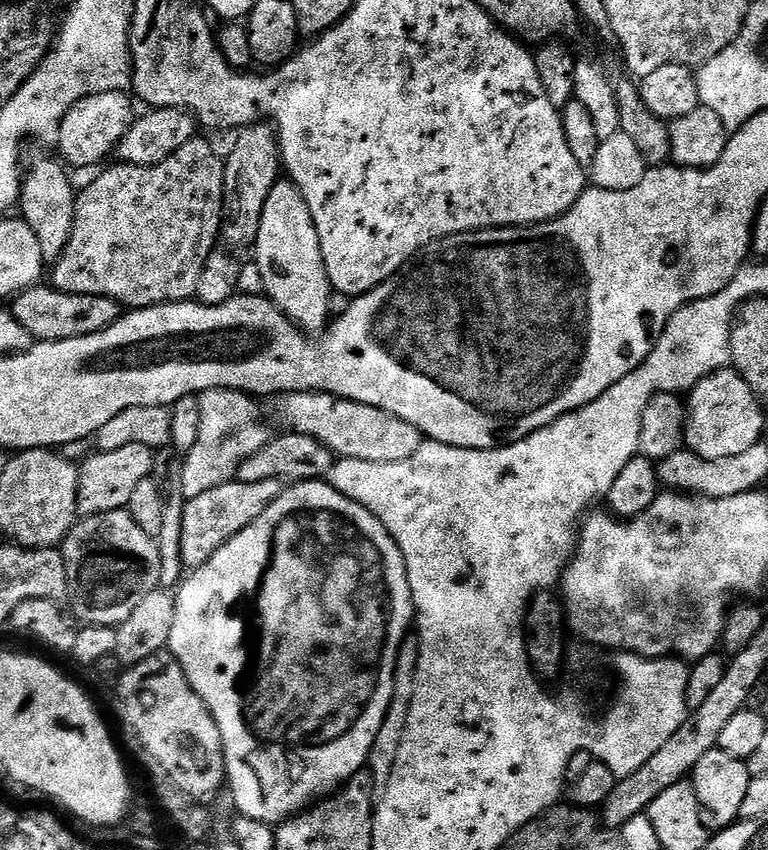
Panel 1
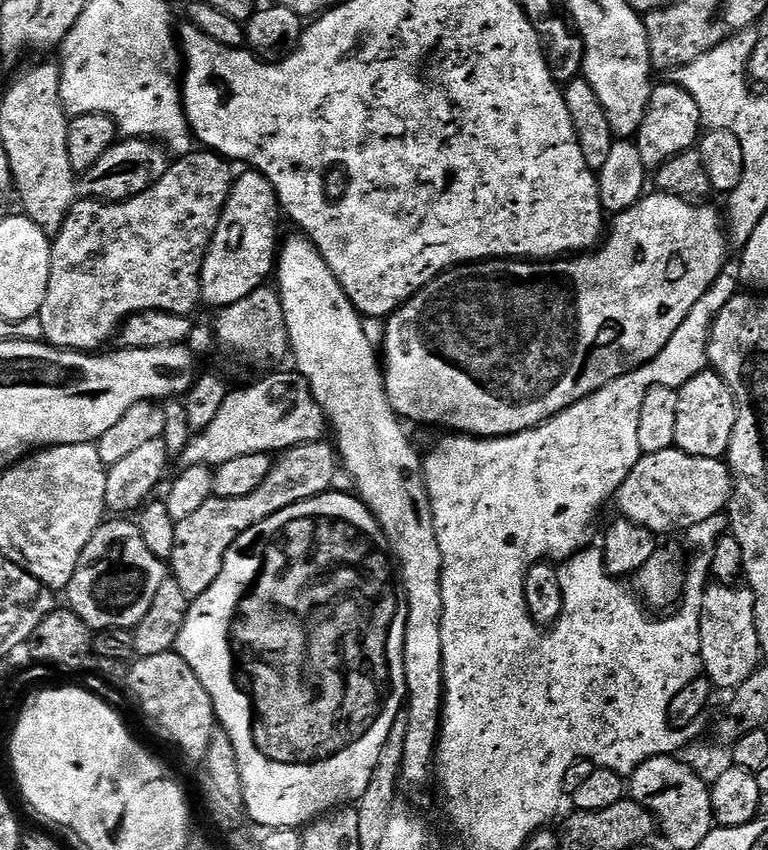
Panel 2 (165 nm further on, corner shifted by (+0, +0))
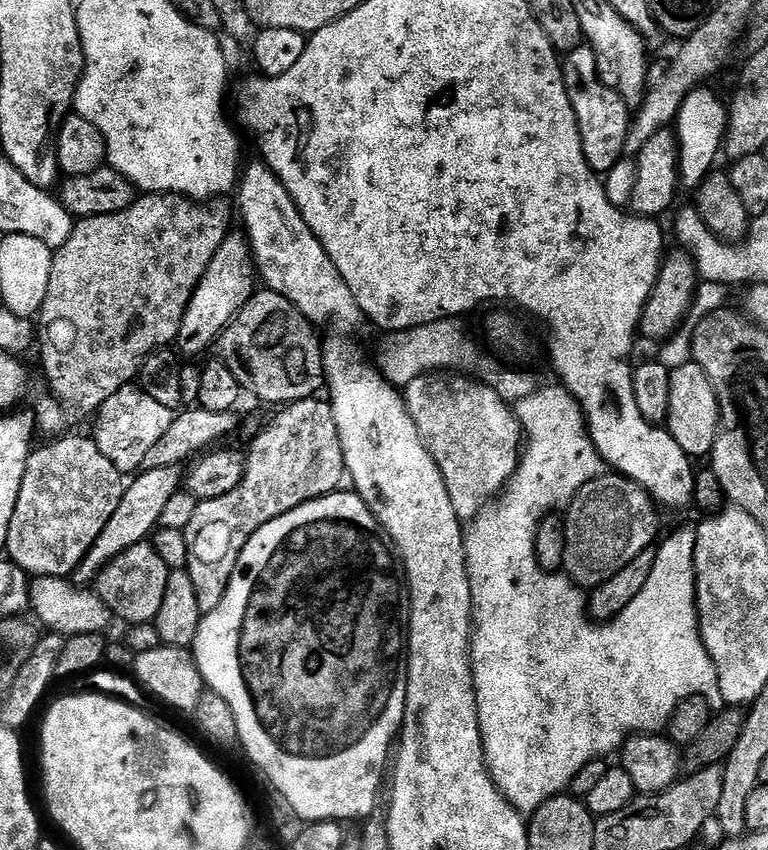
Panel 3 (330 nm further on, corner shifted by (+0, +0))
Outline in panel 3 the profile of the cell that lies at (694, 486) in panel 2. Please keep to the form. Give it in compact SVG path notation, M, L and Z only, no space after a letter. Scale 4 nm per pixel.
M603 474L582 486L568 505L564 520L563 571L568 579L584 590L597 588L618 574L630 558L653 547L657 543L656 511L648 491L622 475Z

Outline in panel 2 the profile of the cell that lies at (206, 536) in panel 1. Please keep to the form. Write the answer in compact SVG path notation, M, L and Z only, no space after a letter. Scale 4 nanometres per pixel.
M331 443L303 444L288 449L273 463L266 482L262 482L254 494L246 494L246 498L213 498L198 506L190 518L176 525L174 554L170 561L171 579L182 586L182 594L186 594L189 601L197 600L206 594L206 590L210 590L210 586L214 586L214 578L222 574L222 562L230 546L234 546L243 532L286 510L286 506L294 506L329 491L336 471L338 452Z

